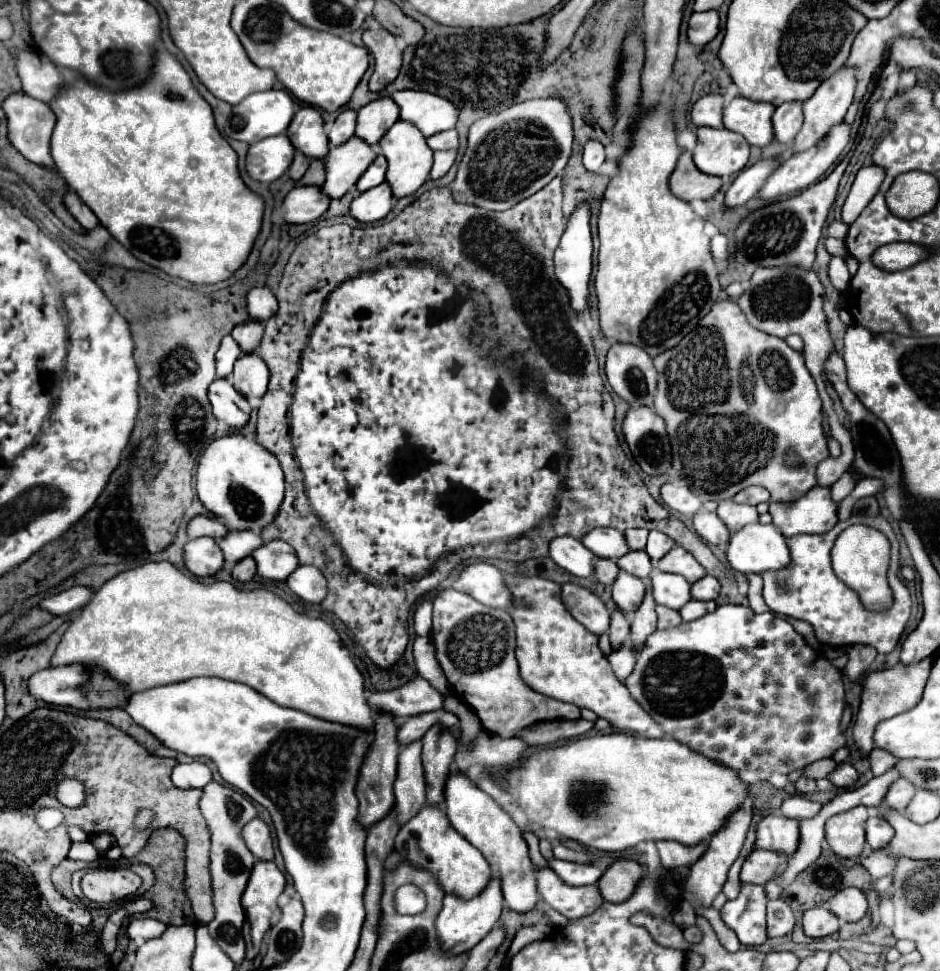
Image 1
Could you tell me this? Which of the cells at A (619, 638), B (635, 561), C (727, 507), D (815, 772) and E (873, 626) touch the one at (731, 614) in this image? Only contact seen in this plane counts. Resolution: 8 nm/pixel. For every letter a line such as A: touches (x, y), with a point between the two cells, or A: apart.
A: apart
B: apart
C: apart
D: touches (816, 761)
E: touches (780, 615)

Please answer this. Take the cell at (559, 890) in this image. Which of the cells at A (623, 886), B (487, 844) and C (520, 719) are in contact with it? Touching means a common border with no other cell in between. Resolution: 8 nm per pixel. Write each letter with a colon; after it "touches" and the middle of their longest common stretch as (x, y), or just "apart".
A: touches (600, 892)
B: touches (536, 885)
C: apart

